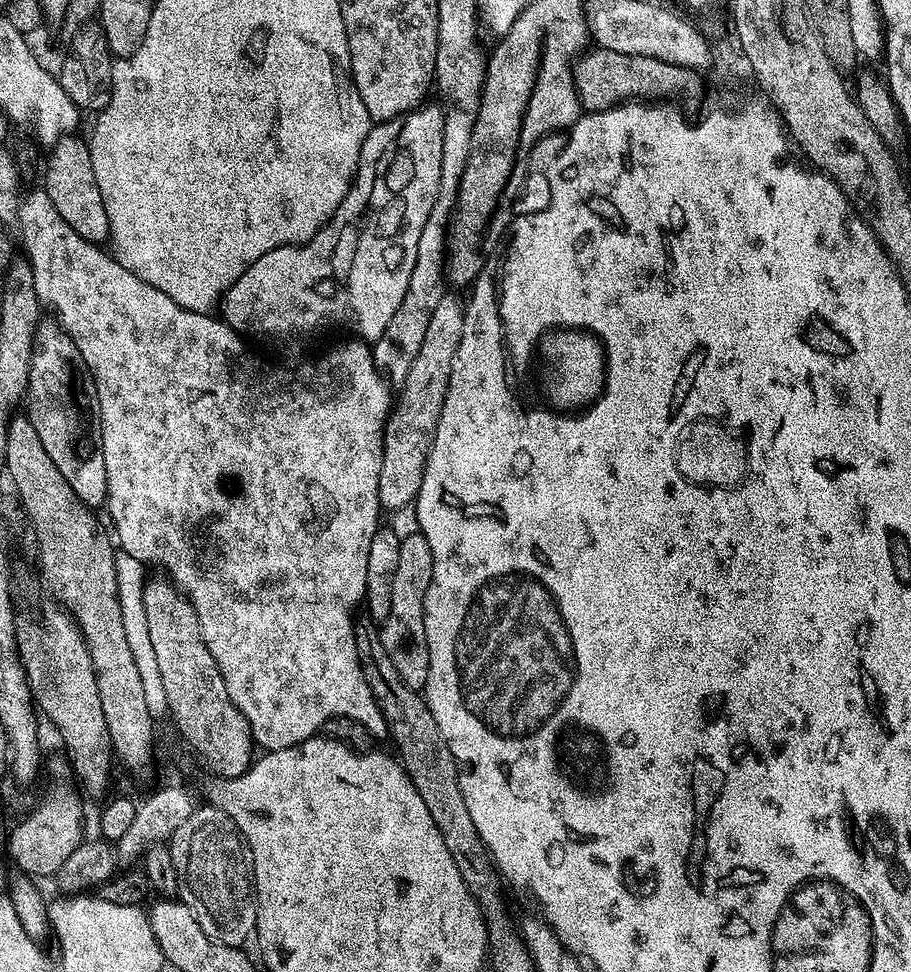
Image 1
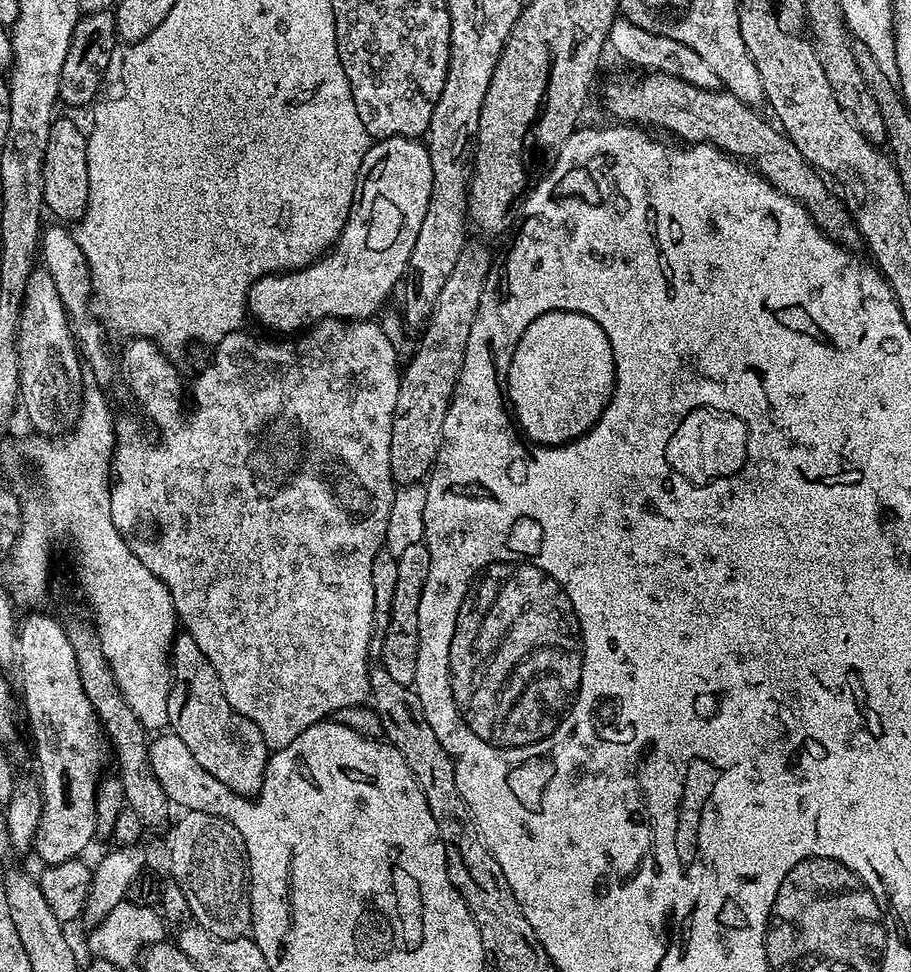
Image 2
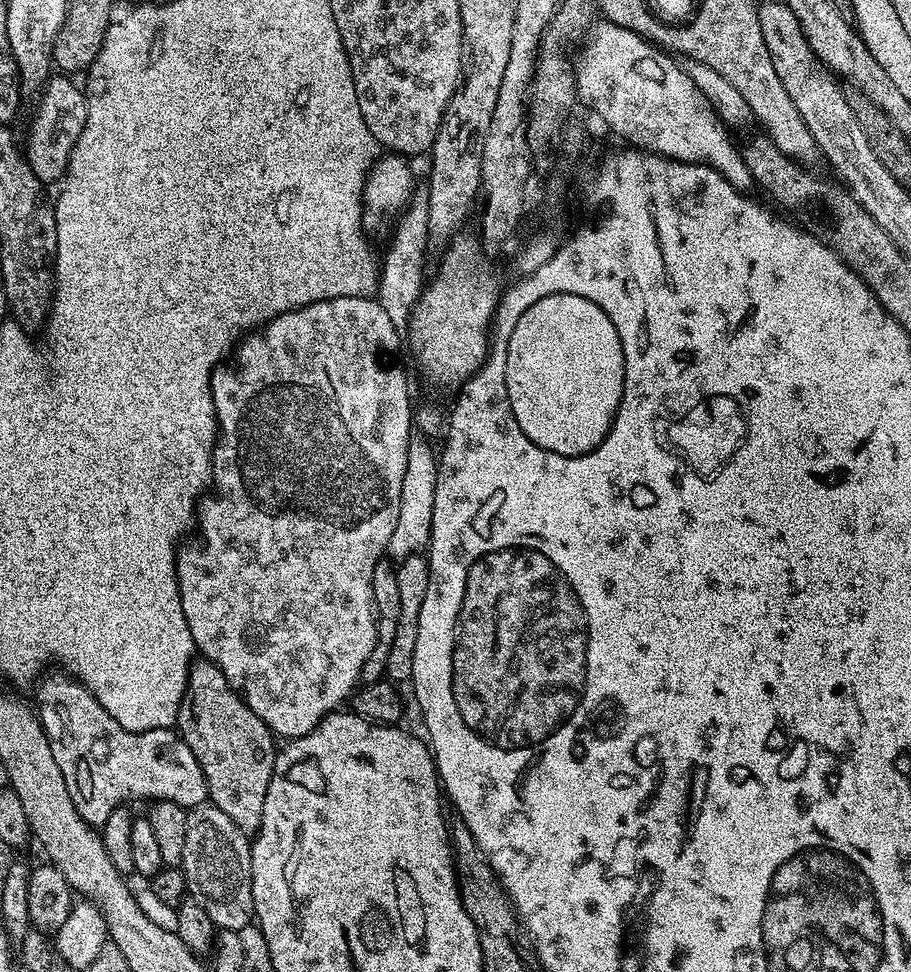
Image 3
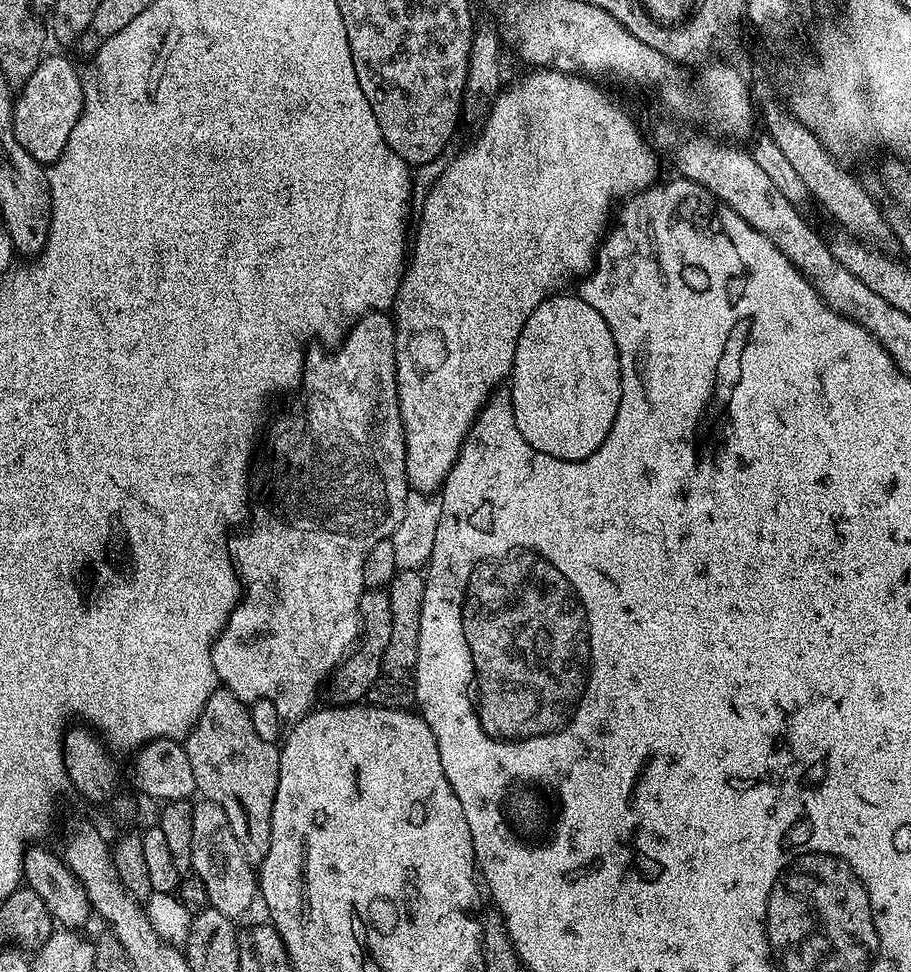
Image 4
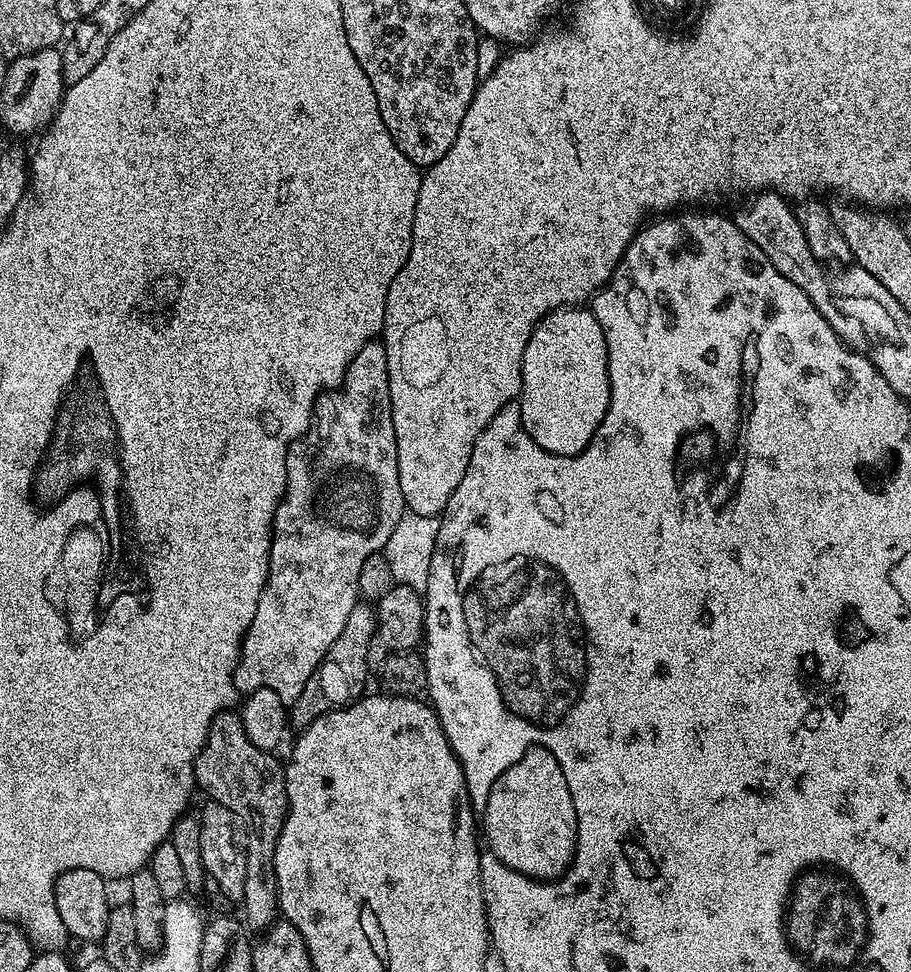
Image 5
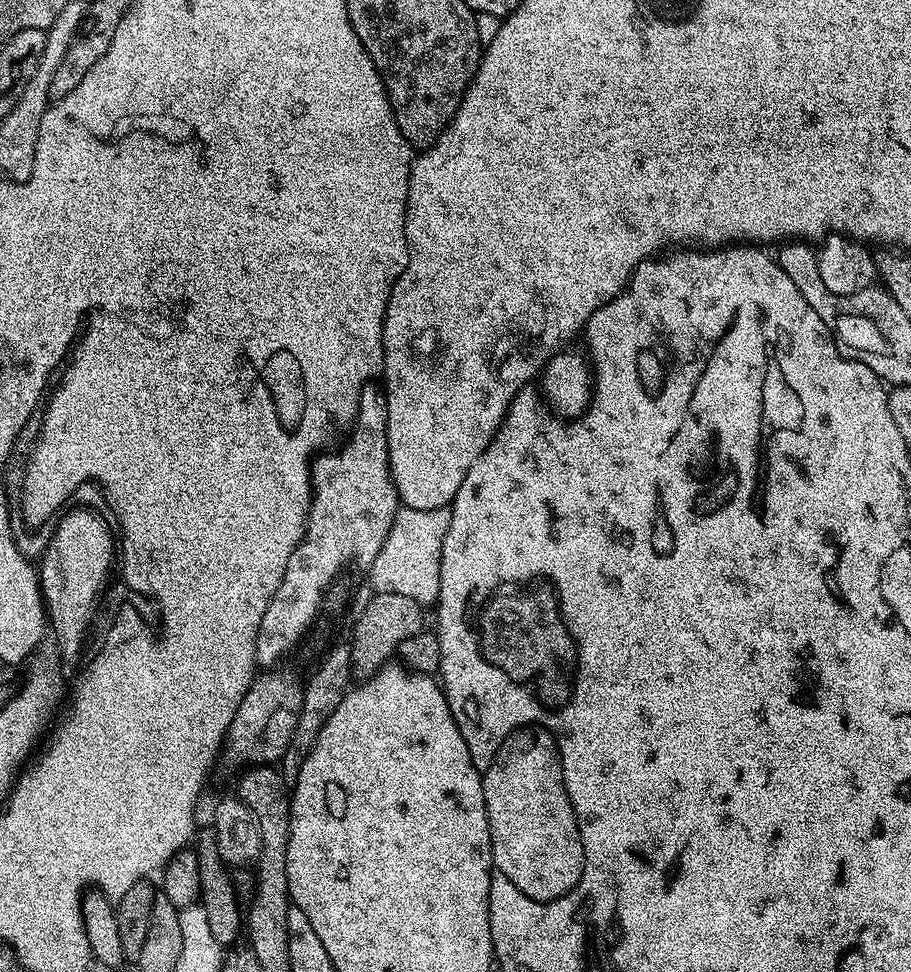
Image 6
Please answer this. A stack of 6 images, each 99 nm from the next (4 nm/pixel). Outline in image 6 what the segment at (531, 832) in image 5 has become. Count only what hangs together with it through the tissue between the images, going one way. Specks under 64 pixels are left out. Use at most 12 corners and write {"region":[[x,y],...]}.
{"region":[[513,730],[482,772],[492,867],[530,900],[584,876],[555,736]]}

